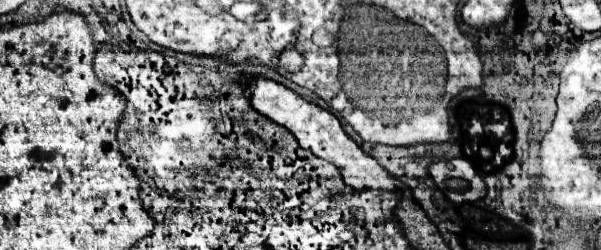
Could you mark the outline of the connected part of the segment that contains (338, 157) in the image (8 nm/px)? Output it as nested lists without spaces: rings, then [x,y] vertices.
[[[264,76],[246,78],[246,88],[250,92],[250,104],[256,112],[260,112],[262,116],[274,120],[276,124],[288,128],[296,136],[296,140],[300,142],[300,146],[304,150],[310,150],[318,158],[332,162],[342,172],[346,186],[350,186],[354,190],[370,188],[370,190],[388,190],[388,192],[394,192],[398,188],[396,178],[392,174],[388,174],[372,156],[364,154],[362,148],[342,130],[338,118],[334,114],[330,114],[328,110],[316,106],[314,102],[304,100],[294,90],[286,88],[280,82],[268,80]]]

